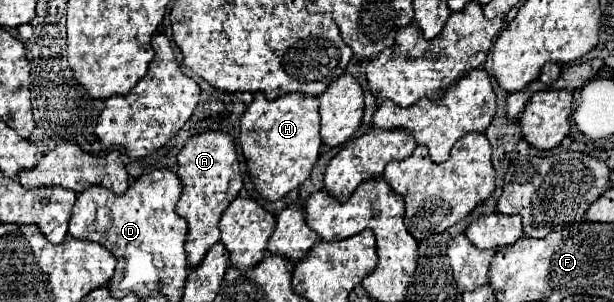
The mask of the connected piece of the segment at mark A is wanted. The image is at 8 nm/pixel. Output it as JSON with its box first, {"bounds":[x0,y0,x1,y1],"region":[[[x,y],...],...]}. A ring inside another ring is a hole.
{"bounds":[177,130,243,266],"region":[[[209,130],[189,136],[177,156],[177,164],[177,174],[183,182],[183,194],[177,202],[177,214],[183,216],[189,224],[185,242],[187,262],[189,266],[197,266],[203,260],[205,252],[219,240],[221,214],[227,208],[227,202],[231,202],[243,186],[235,140],[229,132],[223,130]]]}

